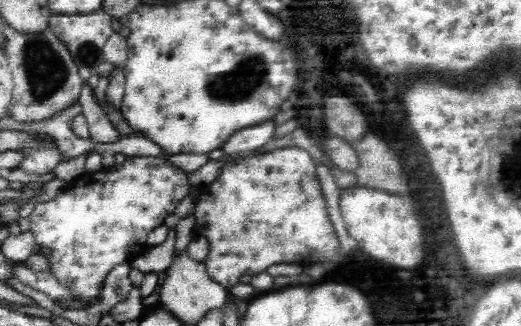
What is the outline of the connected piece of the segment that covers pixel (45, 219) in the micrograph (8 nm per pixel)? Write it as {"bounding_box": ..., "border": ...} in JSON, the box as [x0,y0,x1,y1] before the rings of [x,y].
{"bounding_box":[29,156,191,299],"border":[[[153,156],[127,157],[121,165],[116,165],[114,170],[85,173],[75,179],[66,189],[64,189],[63,193],[59,194],[51,201],[37,204],[29,216],[31,221],[30,233],[34,235],[37,247],[51,248],[51,250],[53,250],[51,255],[46,256],[46,263],[48,263],[47,270],[49,270],[49,273],[53,274],[53,277],[57,278],[58,285],[61,285],[62,289],[66,289],[66,293],[68,293],[69,297],[70,293],[73,293],[75,297],[77,297],[77,295],[83,295],[85,299],[89,299],[89,297],[99,295],[99,291],[103,288],[101,287],[101,281],[103,281],[103,277],[106,277],[113,267],[123,263],[124,261],[129,262],[133,256],[137,256],[148,249],[147,238],[149,233],[151,233],[155,227],[159,227],[159,225],[164,224],[163,221],[165,221],[165,217],[167,217],[167,215],[171,215],[171,213],[175,211],[175,207],[179,205],[179,201],[181,201],[181,199],[185,199],[185,197],[189,195],[190,190],[191,185],[189,183],[188,173],[179,167],[175,167],[173,163],[169,162],[169,160],[163,160],[159,157]]]}

